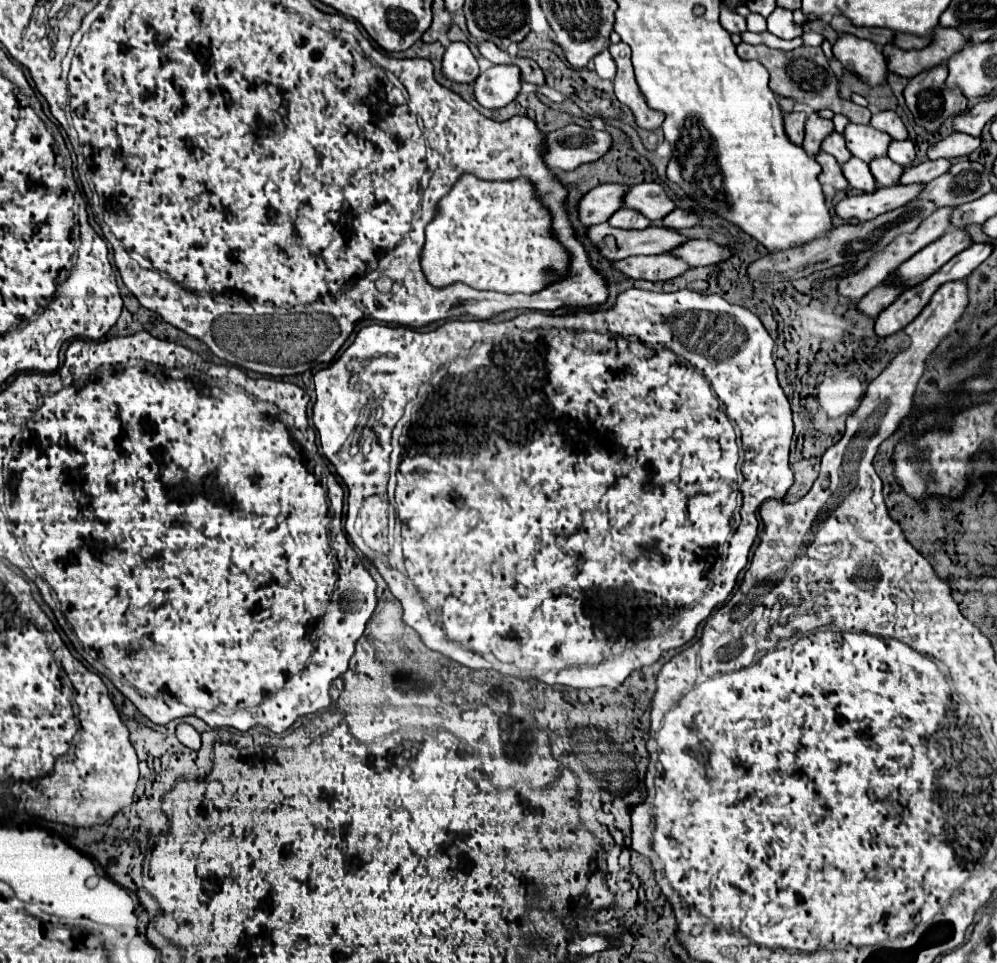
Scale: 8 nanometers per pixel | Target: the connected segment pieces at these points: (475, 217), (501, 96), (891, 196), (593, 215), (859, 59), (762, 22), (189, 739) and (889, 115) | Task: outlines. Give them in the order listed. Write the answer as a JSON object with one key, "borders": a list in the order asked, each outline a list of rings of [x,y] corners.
{"borders":[[[[463,174],[451,192],[437,202],[437,214],[425,228],[425,246],[421,250],[423,274],[435,288],[463,282],[477,290],[495,290],[505,294],[535,294],[543,290],[569,274],[569,260],[571,256],[567,248],[555,240],[551,214],[543,206],[531,180],[481,180],[471,174]]],[[[491,66],[475,80],[475,98],[485,108],[503,108],[517,98],[521,82],[517,66]]],[[[889,186],[879,188],[871,194],[859,194],[859,196],[847,196],[835,206],[835,214],[843,220],[859,220],[869,222],[889,210],[895,210],[899,206],[905,206],[909,200],[915,198],[915,192],[923,186]]],[[[603,184],[587,192],[579,204],[579,218],[583,224],[593,226],[607,222],[611,214],[615,214],[623,206],[623,198],[627,196],[629,186],[625,184]]],[[[843,34],[833,44],[833,54],[847,70],[855,72],[865,84],[877,86],[885,82],[885,58],[871,40],[861,40],[857,36]]],[[[749,14],[745,20],[747,20],[747,30],[749,32],[763,32],[763,30],[767,30],[767,20],[761,14]]],[[[179,724],[177,726],[177,738],[179,738],[179,742],[183,746],[187,746],[191,750],[199,750],[201,748],[201,736],[199,736],[199,732],[193,726],[189,726],[189,724]]],[[[891,110],[875,114],[875,116],[871,118],[871,126],[877,128],[877,130],[887,132],[887,134],[889,134],[891,138],[895,138],[895,140],[907,138],[907,128],[905,128],[905,124],[903,124],[901,118],[899,118],[895,112],[891,112]]]]}

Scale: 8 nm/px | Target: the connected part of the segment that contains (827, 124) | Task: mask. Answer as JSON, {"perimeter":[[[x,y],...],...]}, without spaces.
{"perimeter":[[[813,112],[805,122],[805,142],[803,150],[809,156],[815,156],[821,150],[821,142],[825,136],[829,136],[833,130],[833,122],[821,118],[817,112]]]}

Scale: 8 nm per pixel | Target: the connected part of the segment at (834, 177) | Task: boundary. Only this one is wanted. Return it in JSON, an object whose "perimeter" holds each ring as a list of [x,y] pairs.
{"perimeter":[[[819,152],[817,156],[815,156],[815,160],[821,164],[821,174],[819,174],[819,182],[821,184],[831,184],[833,188],[837,188],[837,190],[845,190],[847,188],[847,180],[845,180],[845,176],[841,174],[841,166],[837,164],[837,160],[831,156],[831,154],[827,154],[827,152]]]}

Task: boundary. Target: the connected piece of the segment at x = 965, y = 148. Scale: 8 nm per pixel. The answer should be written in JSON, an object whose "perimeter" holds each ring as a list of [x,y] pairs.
{"perimeter":[[[953,132],[949,136],[945,136],[943,140],[935,142],[929,150],[927,150],[927,158],[929,160],[939,160],[939,158],[961,158],[961,156],[969,156],[973,150],[977,150],[981,146],[979,138],[971,138],[967,134],[959,134]]]}

